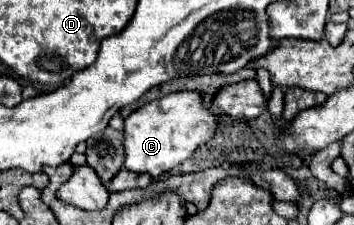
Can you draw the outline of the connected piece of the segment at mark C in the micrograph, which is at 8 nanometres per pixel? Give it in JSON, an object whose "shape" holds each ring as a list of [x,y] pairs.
{"shape":[[[197,91],[169,93],[143,105],[125,119],[125,167],[135,173],[149,173],[155,179],[169,173],[189,159],[199,145],[205,145],[213,137],[215,121],[215,113],[201,105]]]}

